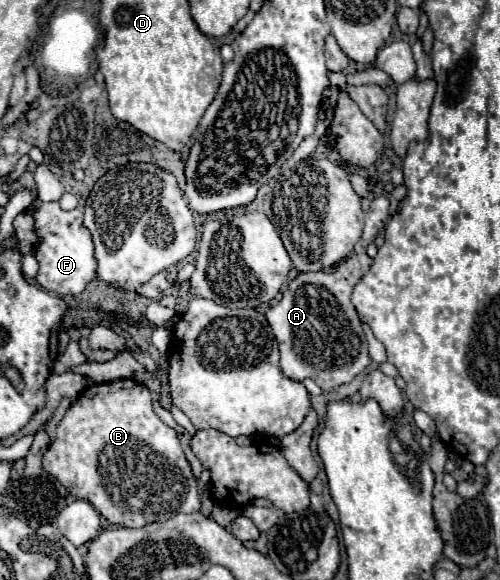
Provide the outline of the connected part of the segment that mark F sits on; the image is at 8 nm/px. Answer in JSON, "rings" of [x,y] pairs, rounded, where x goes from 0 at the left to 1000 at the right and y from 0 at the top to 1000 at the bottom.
{"rings":[[[80,341],[64,345],[52,362],[68,376],[68,397],[76,407],[76,424],[68,431],[68,445],[80,462],[72,472],[72,486],[108,507],[160,507],[180,483],[192,479],[192,445],[188,445],[188,417],[180,400],[164,386],[164,359],[148,359],[140,366],[124,362],[116,348],[84,348]]]}

